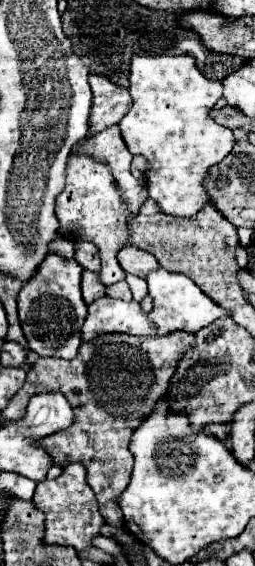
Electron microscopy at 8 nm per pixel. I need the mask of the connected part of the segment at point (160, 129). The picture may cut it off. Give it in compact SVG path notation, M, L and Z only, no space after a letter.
M134 56L130 70L130 96L132 108L119 122L122 138L132 154L142 154L148 160L148 172L144 174L144 182L148 186L150 198L158 202L162 212L172 216L194 216L206 204L210 204L210 196L204 188L204 180L208 170L224 160L232 146L234 136L232 130L216 124L210 118L210 110L222 98L222 84L216 80L208 80L194 64L192 56Z

